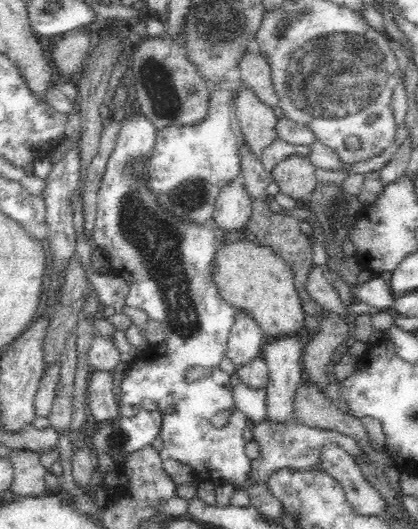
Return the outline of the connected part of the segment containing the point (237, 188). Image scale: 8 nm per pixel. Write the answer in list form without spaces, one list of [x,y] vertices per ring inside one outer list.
[[[238,179],[225,185],[215,199],[213,223],[225,233],[243,231],[251,219],[252,197],[246,193],[242,180]]]

